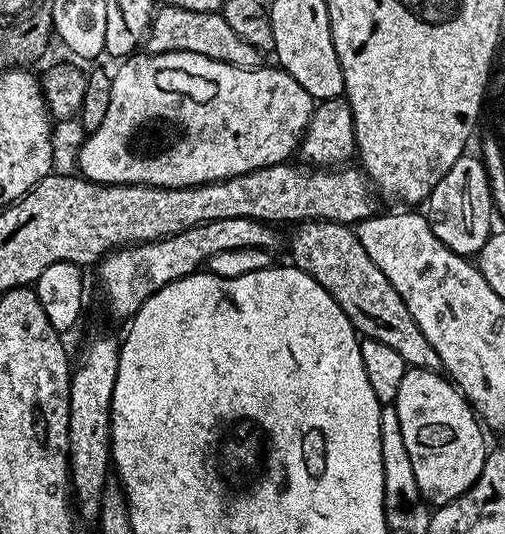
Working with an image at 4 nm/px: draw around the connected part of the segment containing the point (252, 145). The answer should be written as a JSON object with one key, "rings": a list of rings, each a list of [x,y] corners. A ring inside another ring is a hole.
{"rings":[[[155,52],[152,54],[134,54],[117,68],[117,72],[112,73],[113,85],[111,86],[111,106],[107,109],[106,116],[99,126],[99,130],[88,133],[84,137],[81,149],[77,152],[77,164],[80,175],[87,180],[93,180],[96,184],[150,184],[152,188],[190,188],[200,184],[210,184],[219,182],[227,178],[235,178],[239,174],[247,174],[251,170],[259,170],[267,166],[286,163],[289,156],[298,151],[301,138],[305,134],[305,128],[309,124],[309,119],[313,114],[315,101],[291,74],[287,74],[280,66],[262,66],[260,68],[240,68],[231,66],[227,62],[215,62],[215,58],[203,58],[203,54],[191,54],[190,52]],[[148,120],[166,120],[169,124],[174,124],[181,131],[181,137],[174,142],[170,148],[165,148],[162,152],[153,152],[150,156],[144,156],[141,152],[133,152],[133,135],[144,126]]]}

